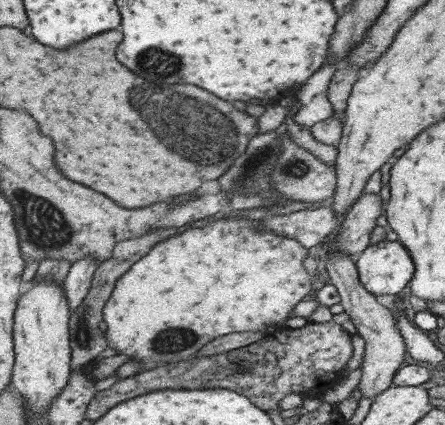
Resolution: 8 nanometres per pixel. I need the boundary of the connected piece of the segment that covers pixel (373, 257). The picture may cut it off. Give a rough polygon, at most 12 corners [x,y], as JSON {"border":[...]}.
{"border":[[398,241],[368,245],[354,258],[373,295],[400,292],[415,273]]}

